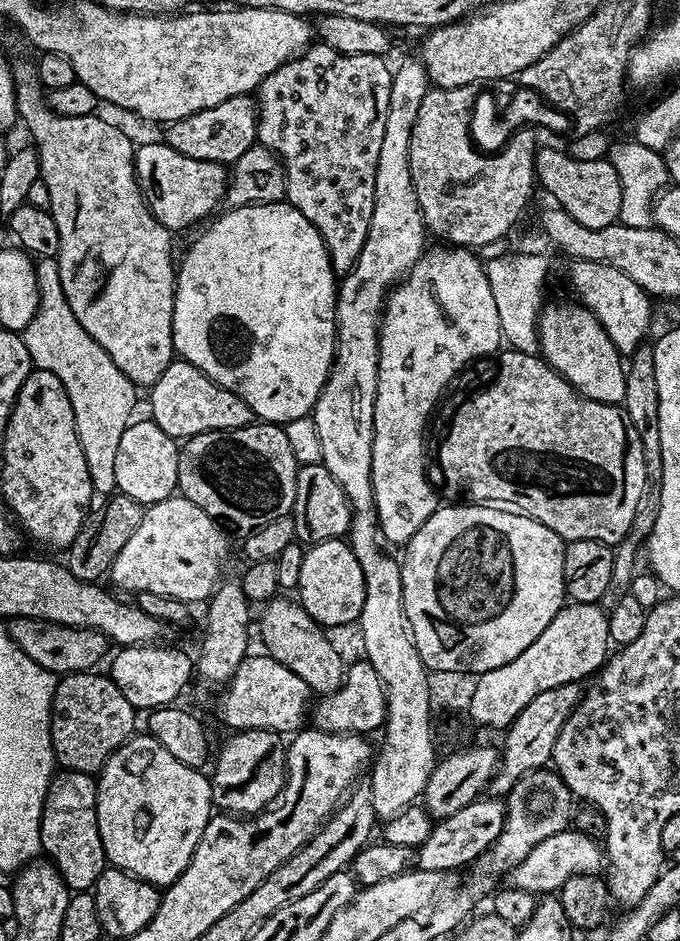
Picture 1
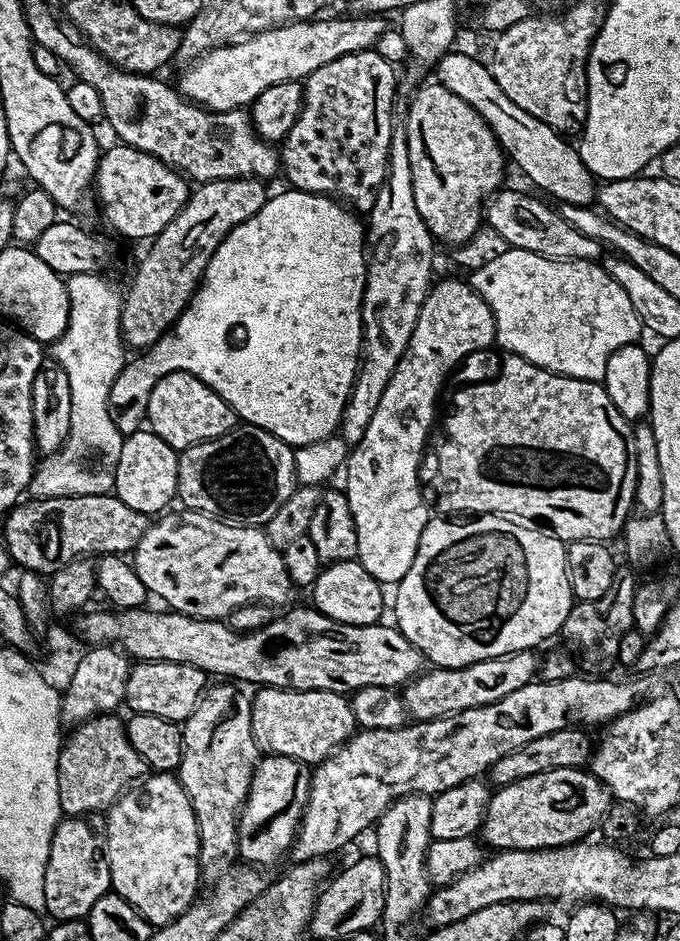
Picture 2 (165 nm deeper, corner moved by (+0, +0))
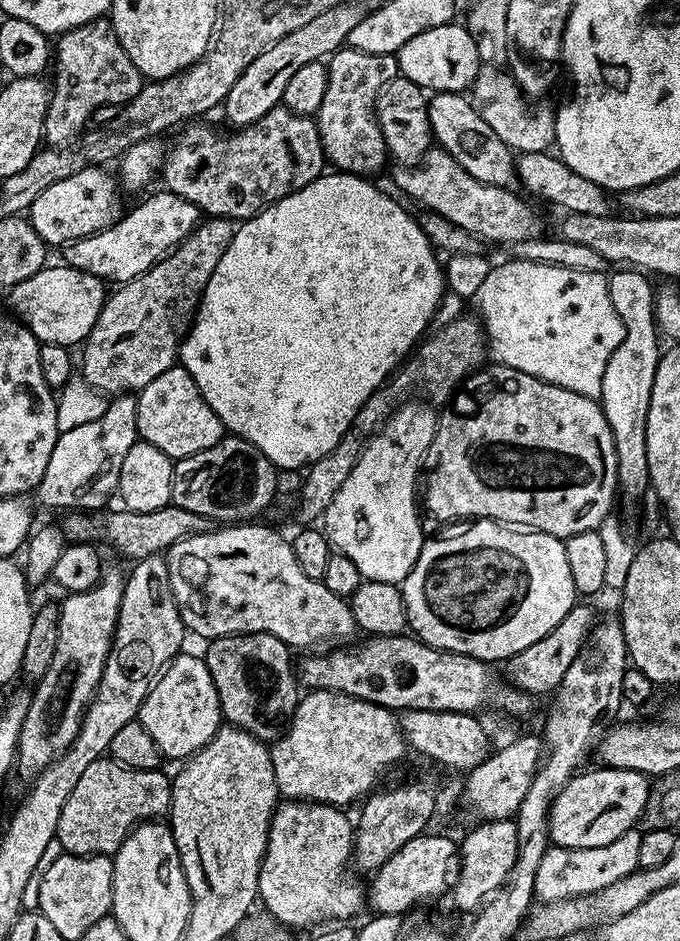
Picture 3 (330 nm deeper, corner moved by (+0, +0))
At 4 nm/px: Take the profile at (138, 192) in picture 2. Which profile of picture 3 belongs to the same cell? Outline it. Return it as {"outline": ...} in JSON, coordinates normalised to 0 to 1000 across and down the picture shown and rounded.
{"outline":[[[153,176],[122,179],[115,185],[103,185],[103,189],[91,189],[91,193],[79,193],[79,198],[62,202],[62,206],[50,210],[38,230],[71,261],[104,259],[107,255],[149,247],[178,233],[178,201],[172,188],[166,184],[163,187],[159,181]]]}

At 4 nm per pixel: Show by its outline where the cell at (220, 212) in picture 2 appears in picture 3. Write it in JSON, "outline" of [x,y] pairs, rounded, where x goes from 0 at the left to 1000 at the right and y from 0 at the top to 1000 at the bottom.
{"outline":[[[325,230],[296,233],[288,243],[225,285],[175,303],[172,310],[154,318],[144,342],[138,342],[135,354],[121,367],[121,403],[134,412],[149,419],[200,419],[232,397],[256,390],[309,291],[326,278],[347,243],[343,235]]]}

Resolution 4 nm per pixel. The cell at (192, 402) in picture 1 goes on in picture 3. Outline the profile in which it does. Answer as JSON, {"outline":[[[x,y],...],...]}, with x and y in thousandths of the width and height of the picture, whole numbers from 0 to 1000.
{"outline":[[[256,389],[244,393],[244,397],[232,397],[226,406],[206,413],[200,421],[200,458],[210,471],[232,474],[232,478],[253,486],[254,490],[309,478],[309,474],[328,468],[332,462],[321,440],[309,436],[285,402],[268,389]]]}

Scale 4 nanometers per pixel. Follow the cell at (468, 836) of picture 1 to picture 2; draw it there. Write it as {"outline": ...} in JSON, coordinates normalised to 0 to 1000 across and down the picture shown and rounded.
{"outline":[[[857,815],[850,816],[822,816],[821,818],[803,818],[797,823],[779,823],[779,827],[768,827],[754,833],[743,833],[731,836],[728,841],[718,847],[718,860],[712,866],[712,872],[706,876],[704,887],[709,889],[710,896],[724,903],[791,903],[793,901],[829,901],[835,897],[846,897],[857,894],[869,884],[875,885],[882,878],[882,871],[891,865],[897,853],[897,843],[882,828],[871,824],[869,819],[860,818]]]}

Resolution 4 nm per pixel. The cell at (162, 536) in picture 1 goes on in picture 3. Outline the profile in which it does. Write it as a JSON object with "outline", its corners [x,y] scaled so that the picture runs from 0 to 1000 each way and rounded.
{"outline":[[[353,555],[346,559],[324,559],[310,565],[299,565],[297,567],[285,567],[272,574],[263,574],[254,582],[249,582],[244,588],[247,596],[247,613],[253,623],[253,630],[259,637],[259,643],[265,649],[265,656],[271,662],[272,668],[278,673],[290,672],[291,675],[300,676],[301,681],[318,680],[324,676],[347,676],[351,672],[396,672],[403,674],[403,678],[409,678],[416,684],[424,685],[431,691],[440,689],[453,689],[447,691],[465,691],[472,687],[506,687],[519,679],[518,675],[525,675],[526,668],[521,661],[521,652],[518,651],[518,643],[507,634],[491,631],[485,627],[479,627],[475,615],[463,616],[453,614],[444,608],[443,601],[438,599],[437,593],[432,591],[432,584],[428,577],[422,573],[419,575],[400,561],[393,561],[388,557],[376,557],[382,555]]]}

